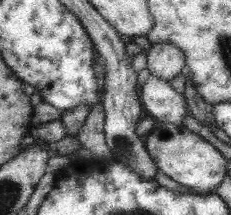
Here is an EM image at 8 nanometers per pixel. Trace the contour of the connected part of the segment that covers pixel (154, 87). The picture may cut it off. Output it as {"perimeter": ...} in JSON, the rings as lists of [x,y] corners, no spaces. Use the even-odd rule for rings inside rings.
{"perimeter":[[[151,74],[140,90],[141,97],[139,97],[139,101],[156,123],[186,125],[183,120],[187,116],[188,104],[185,97],[175,91],[169,82]]]}

